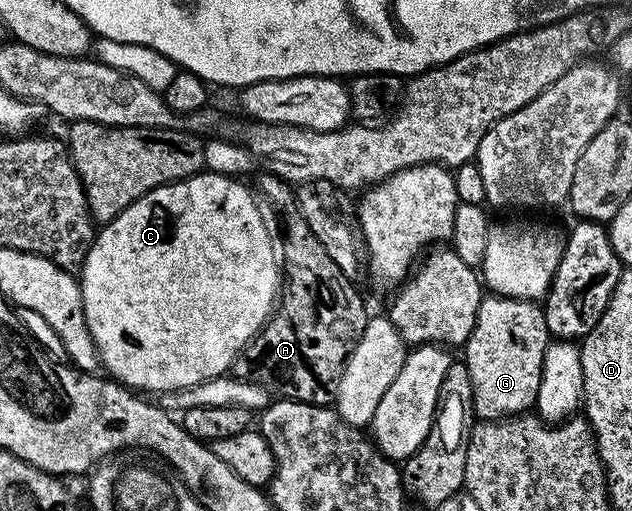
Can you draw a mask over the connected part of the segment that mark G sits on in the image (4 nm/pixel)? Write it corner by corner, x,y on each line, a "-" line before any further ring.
494,295
484,296
483,302
477,307
477,321
473,323
473,333
469,335
469,339
465,346
465,352
467,352
465,364
469,371
471,386
473,387
473,395
471,396
470,404
473,406
474,416
485,421
497,421
512,415
526,414
528,410
534,406
535,400
537,399
538,387
541,382
543,353
546,351
548,344
549,334
545,327
545,315
543,314
542,308
540,308
536,302
522,301
521,299
513,299
512,297
497,297

